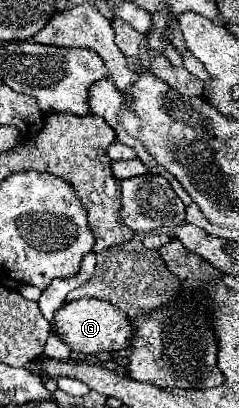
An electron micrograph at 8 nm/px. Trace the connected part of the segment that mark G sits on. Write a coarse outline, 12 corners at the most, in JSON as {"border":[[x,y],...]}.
{"border":[[96,298],[64,304],[54,330],[74,352],[124,350],[128,314]]}

